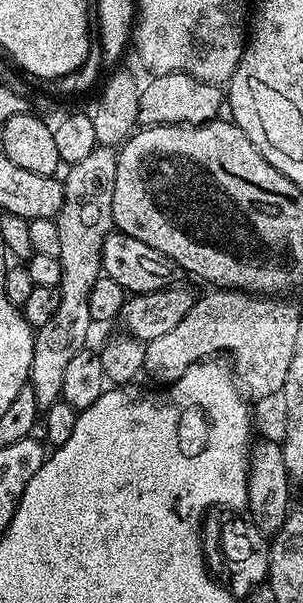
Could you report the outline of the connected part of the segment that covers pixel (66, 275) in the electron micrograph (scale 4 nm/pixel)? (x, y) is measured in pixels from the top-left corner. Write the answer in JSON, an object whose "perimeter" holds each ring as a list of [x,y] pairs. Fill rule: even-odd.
{"perimeter":[[[97,146],[85,161],[70,164],[68,175],[63,179],[63,204],[57,216],[57,234],[60,241],[59,264],[61,265],[61,281],[59,282],[59,304],[51,317],[35,331],[33,345],[33,365],[29,386],[33,389],[33,397],[37,397],[40,409],[46,409],[61,399],[61,385],[65,381],[65,368],[69,361],[77,357],[79,351],[88,346],[87,334],[93,328],[89,297],[93,285],[101,278],[103,262],[103,242],[112,234],[115,222],[113,221],[113,181],[117,181],[117,155],[110,147]]]}

